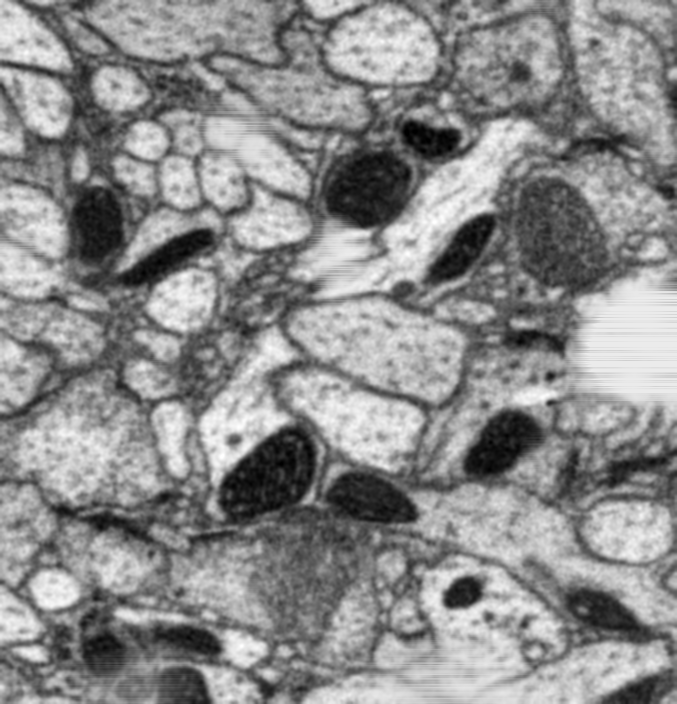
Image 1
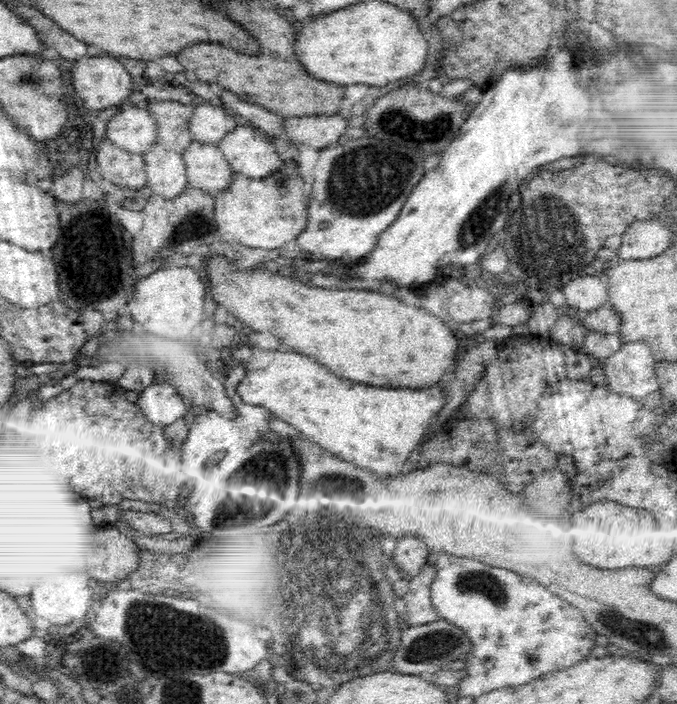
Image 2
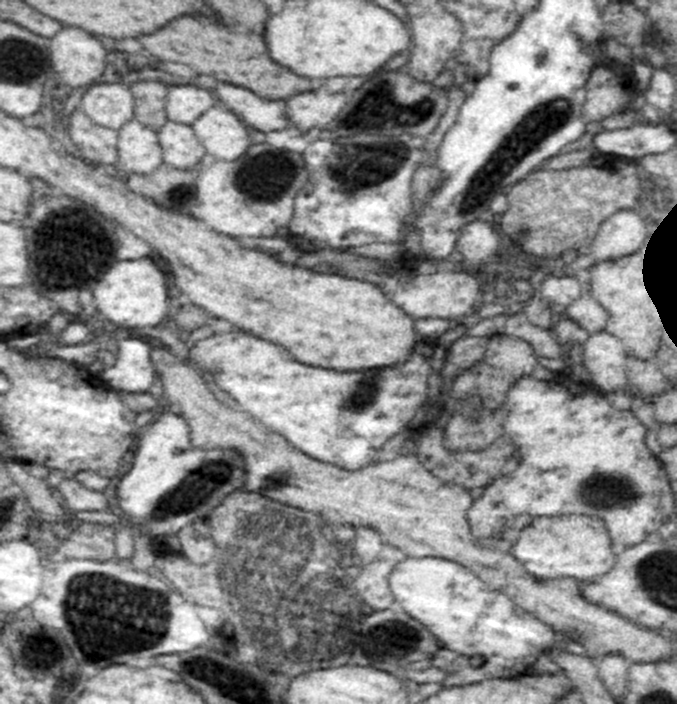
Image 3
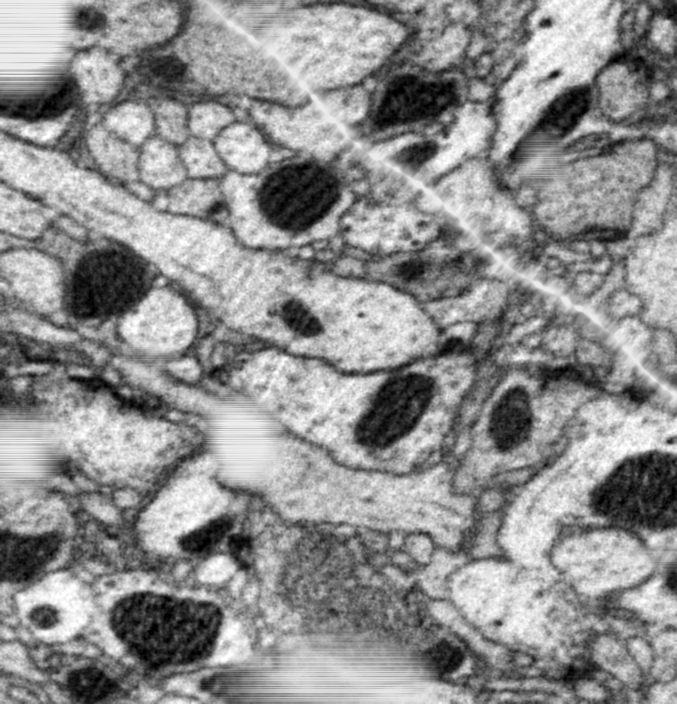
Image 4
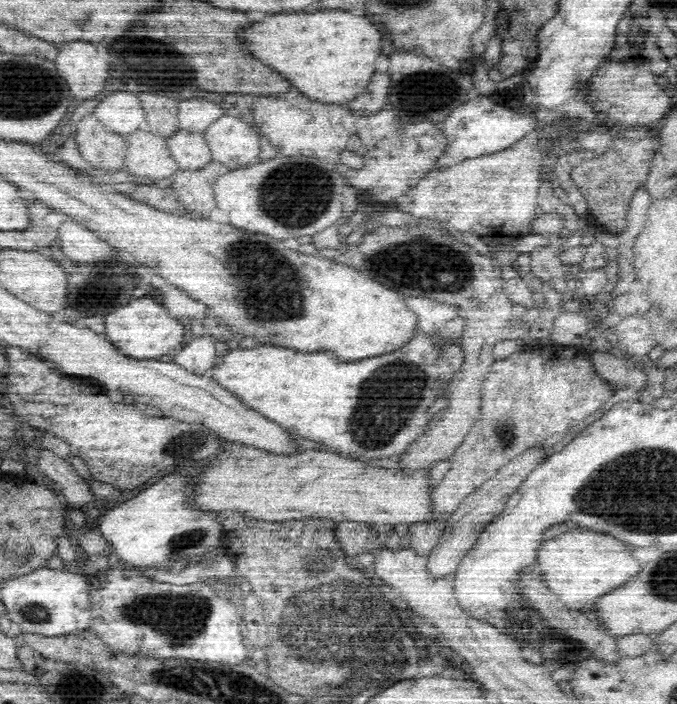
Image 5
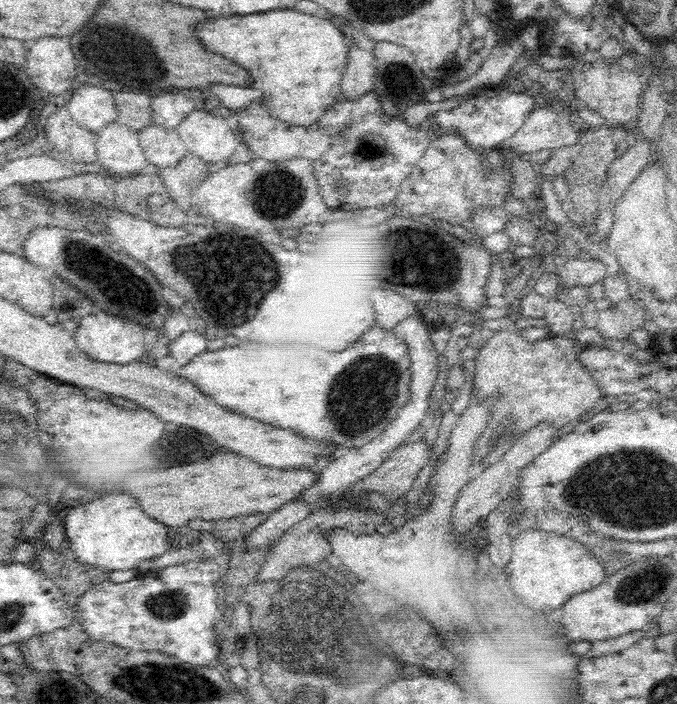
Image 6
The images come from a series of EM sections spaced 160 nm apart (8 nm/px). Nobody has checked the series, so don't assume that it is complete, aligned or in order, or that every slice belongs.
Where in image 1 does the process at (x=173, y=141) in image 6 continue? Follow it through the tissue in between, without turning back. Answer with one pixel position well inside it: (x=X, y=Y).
(x=223, y=181)

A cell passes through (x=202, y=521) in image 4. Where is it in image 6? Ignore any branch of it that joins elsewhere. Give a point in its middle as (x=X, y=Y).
(x=111, y=535)

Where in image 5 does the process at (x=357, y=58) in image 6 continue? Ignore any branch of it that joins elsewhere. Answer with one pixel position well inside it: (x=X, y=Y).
(x=375, y=99)

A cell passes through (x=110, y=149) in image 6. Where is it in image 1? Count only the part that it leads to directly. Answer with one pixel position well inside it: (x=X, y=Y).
(x=178, y=184)

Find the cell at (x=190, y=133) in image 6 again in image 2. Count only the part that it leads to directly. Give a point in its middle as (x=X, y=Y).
(x=246, y=151)

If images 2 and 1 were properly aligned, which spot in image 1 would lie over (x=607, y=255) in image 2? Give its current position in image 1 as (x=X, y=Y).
(x=613, y=256)

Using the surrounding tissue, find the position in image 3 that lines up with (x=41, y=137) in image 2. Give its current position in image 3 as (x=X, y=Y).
(x=23, y=115)

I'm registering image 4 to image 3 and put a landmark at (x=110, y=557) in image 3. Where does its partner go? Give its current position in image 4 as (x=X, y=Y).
(x=158, y=580)

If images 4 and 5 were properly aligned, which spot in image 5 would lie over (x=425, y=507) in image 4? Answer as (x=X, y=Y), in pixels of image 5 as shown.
(x=421, y=503)

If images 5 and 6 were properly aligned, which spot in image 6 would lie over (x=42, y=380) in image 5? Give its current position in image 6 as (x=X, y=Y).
(x=22, y=379)

